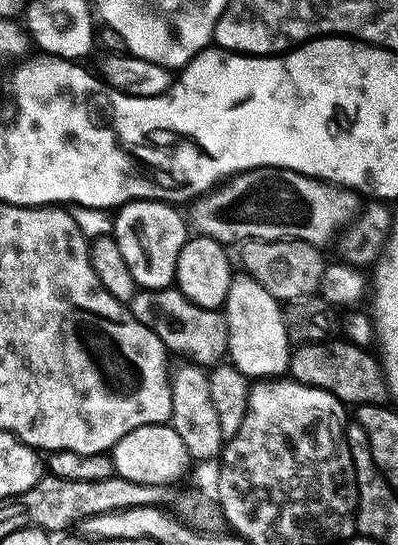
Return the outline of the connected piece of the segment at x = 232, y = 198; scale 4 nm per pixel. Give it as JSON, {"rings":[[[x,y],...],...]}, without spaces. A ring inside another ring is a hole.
{"rings":[[[253,168],[229,177],[218,188],[202,197],[194,206],[198,219],[197,231],[204,236],[223,242],[244,240],[303,240],[309,244],[325,246],[339,239],[340,233],[353,224],[360,215],[360,196],[353,188],[339,188],[287,168]]]}

